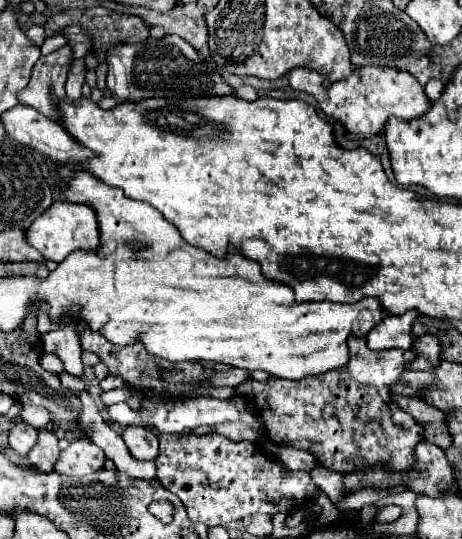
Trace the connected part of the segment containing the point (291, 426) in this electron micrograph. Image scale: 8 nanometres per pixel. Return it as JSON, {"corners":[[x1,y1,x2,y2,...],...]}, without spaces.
{"corners":[[351,335,348,338,349,362,348,366,340,370,330,370,328,374,302,378,300,382,288,382,284,378,266,378,264,382,258,382,254,378,242,382,236,386,236,396,248,396,252,398,252,404,256,406,260,418,264,418,264,432,266,436,284,446,294,446,308,450,316,456,320,464,334,472,352,472,362,470,364,466,372,466,374,462,388,462,392,470,410,470,414,446,424,440,422,426,416,424,416,420,402,412,390,398,390,384,398,382,404,364,416,358,412,350,380,350,374,352,366,346,364,337]]}

